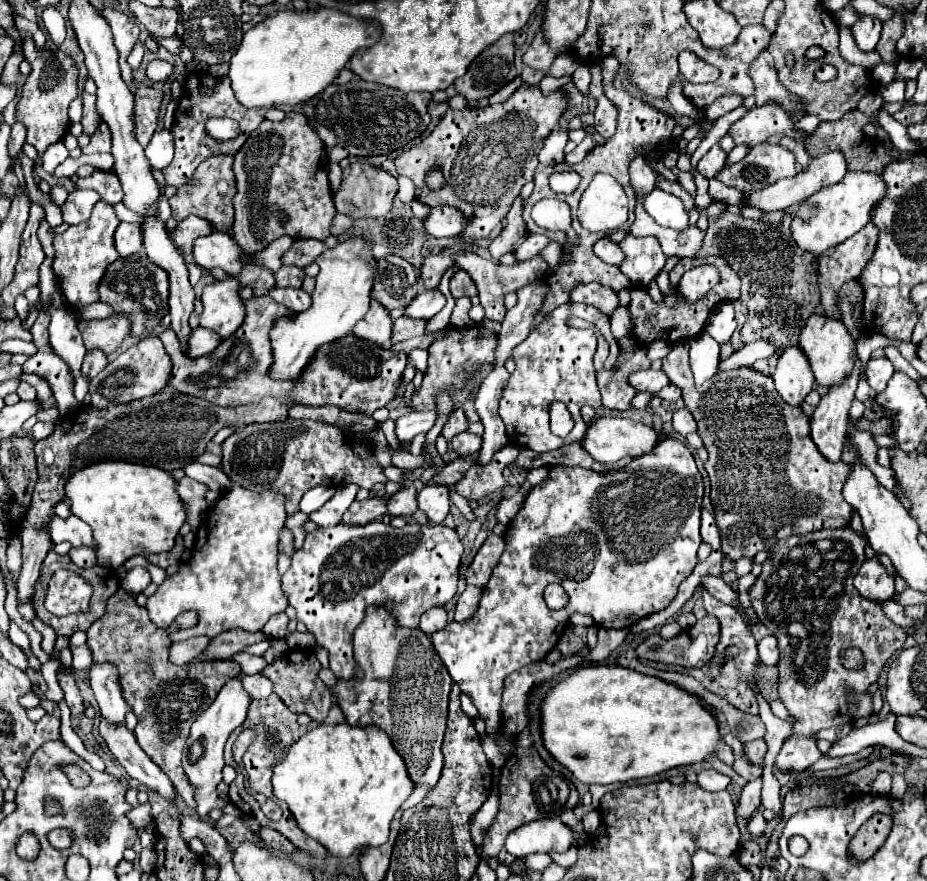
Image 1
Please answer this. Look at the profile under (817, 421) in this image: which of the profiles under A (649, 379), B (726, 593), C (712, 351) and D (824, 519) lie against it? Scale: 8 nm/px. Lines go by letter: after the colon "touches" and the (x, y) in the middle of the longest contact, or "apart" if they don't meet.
A: apart
B: apart
C: apart
D: touches (817, 447)

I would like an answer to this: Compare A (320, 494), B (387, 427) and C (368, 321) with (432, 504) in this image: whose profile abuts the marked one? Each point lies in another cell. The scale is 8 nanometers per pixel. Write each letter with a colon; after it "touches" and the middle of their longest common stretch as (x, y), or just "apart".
A: apart
B: apart
C: apart

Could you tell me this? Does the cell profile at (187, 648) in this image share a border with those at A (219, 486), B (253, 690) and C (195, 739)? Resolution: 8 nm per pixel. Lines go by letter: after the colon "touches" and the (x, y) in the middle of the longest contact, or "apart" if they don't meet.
A: apart
B: apart
C: apart

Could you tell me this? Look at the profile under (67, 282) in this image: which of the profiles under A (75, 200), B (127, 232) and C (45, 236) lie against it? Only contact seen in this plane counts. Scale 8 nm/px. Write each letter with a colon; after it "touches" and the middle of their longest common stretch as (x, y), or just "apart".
A: touches (88, 218)
B: touches (113, 239)
C: touches (53, 247)

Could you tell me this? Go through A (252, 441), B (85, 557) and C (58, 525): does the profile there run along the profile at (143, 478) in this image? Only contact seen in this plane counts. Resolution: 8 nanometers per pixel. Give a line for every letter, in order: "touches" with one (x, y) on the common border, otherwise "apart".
A: apart
B: touches (95, 555)
C: touches (88, 525)

